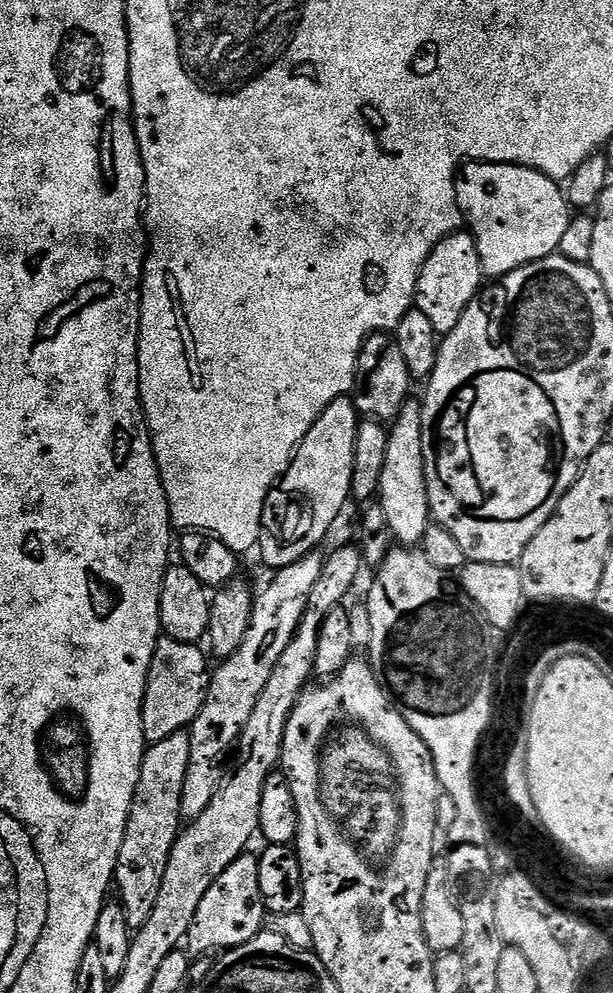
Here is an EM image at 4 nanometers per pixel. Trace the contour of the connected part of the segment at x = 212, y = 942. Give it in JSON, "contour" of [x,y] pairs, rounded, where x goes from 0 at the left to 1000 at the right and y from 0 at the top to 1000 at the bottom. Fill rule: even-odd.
{"contour":[[[418,860],[390,862],[330,903],[323,920],[303,944],[303,955],[315,964],[359,961],[408,949],[434,931],[434,915],[427,904],[427,892],[421,892],[424,863]],[[365,955],[365,956],[364,956]]]}

